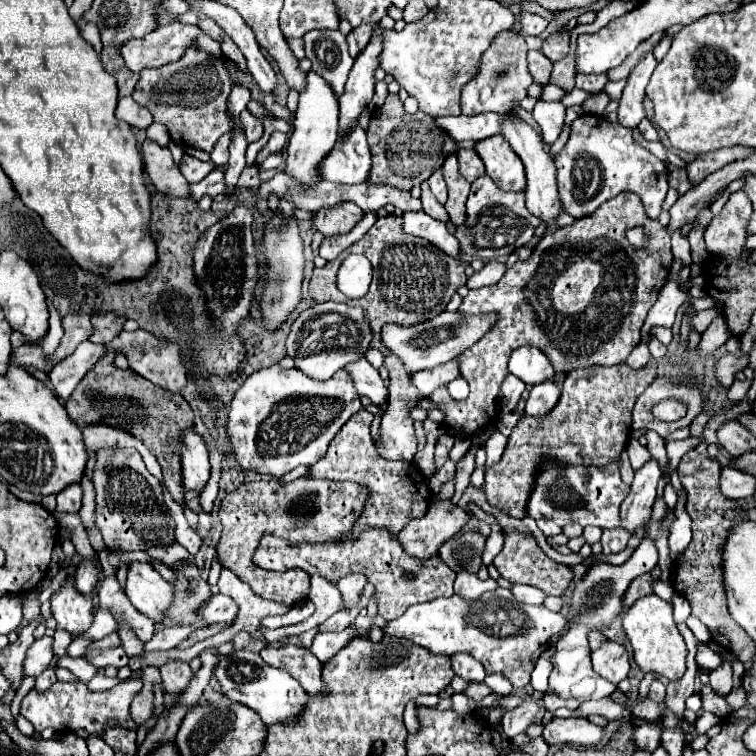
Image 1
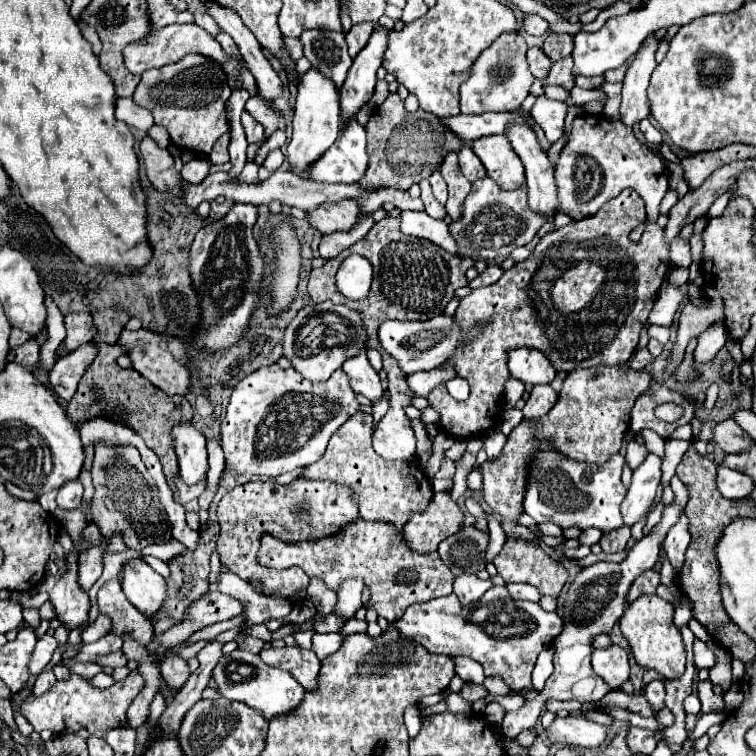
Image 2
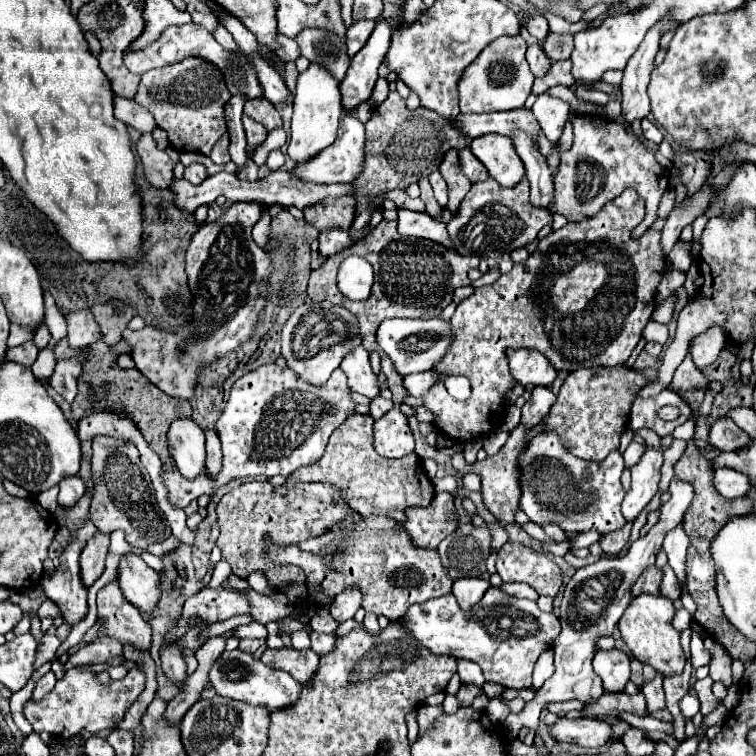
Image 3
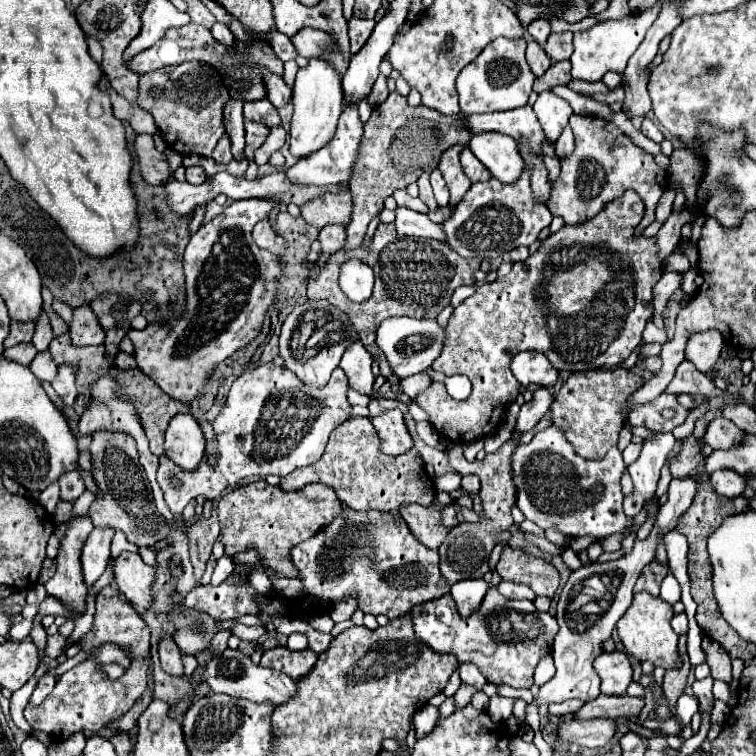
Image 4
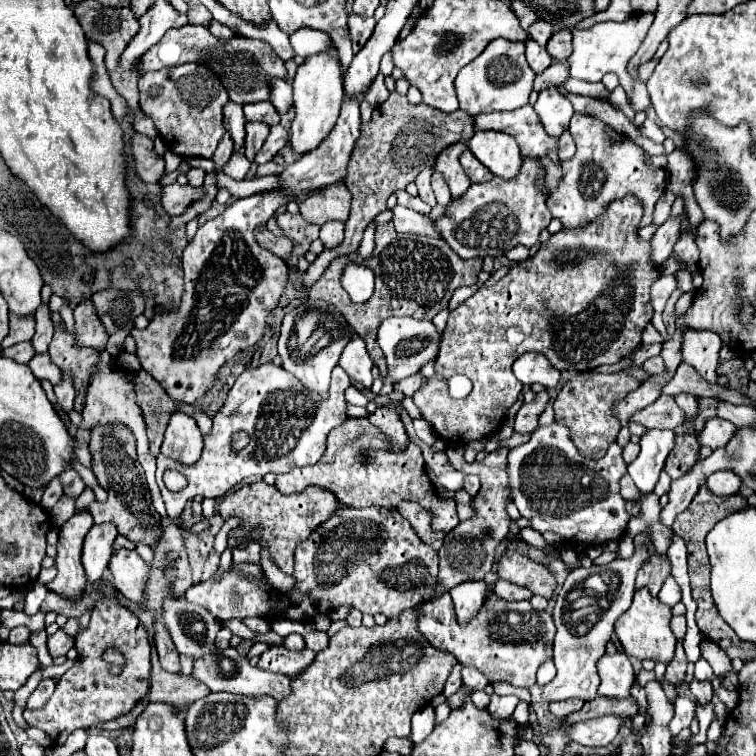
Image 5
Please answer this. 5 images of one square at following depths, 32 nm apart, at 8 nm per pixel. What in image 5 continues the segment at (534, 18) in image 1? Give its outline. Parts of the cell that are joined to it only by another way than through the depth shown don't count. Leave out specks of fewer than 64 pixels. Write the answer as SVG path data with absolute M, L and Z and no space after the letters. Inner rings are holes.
M534 22L530 28L528 28L528 34L532 40L536 40L540 46L546 46L546 42L550 40L552 36L552 26L548 22Z

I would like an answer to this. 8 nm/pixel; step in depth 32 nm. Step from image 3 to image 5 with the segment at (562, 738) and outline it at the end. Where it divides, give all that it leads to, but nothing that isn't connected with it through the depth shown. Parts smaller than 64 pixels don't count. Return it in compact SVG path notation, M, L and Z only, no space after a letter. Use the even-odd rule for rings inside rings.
M608 714L602 718L578 722L568 730L568 734L578 744L598 748L598 746L608 746L614 740L614 736L622 730L624 724L626 724L626 718Z

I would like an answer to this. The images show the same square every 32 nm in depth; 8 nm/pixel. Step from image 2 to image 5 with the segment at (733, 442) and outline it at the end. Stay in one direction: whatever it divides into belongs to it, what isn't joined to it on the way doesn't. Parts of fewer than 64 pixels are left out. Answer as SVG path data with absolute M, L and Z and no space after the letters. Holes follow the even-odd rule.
M714 416L714 418L706 420L702 432L698 432L696 438L698 438L700 446L710 446L712 450L716 450L716 448L726 446L728 440L734 436L734 432L736 432L734 424L730 424L730 422L722 420L722 418Z

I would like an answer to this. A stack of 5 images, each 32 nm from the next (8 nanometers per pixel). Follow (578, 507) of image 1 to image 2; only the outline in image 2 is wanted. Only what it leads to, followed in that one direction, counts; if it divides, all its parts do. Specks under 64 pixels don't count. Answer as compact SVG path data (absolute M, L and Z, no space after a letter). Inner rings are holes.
M552 438L536 440L536 448L528 460L524 512L536 522L554 522L562 530L566 528L598 528L600 532L610 532L622 526L620 504L624 500L624 484L620 482L620 472L624 468L624 458L612 454L604 464L586 464L572 460L562 454Z

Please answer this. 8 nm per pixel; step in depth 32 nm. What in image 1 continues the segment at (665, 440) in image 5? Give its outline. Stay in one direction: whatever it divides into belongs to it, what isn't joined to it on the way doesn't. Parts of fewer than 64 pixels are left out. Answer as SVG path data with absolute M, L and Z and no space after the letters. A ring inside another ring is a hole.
M650 458L640 470L634 472L630 494L626 496L620 508L622 528L634 532L636 526L648 522L652 504L656 500L656 486L660 478L662 478L662 470L656 458Z

